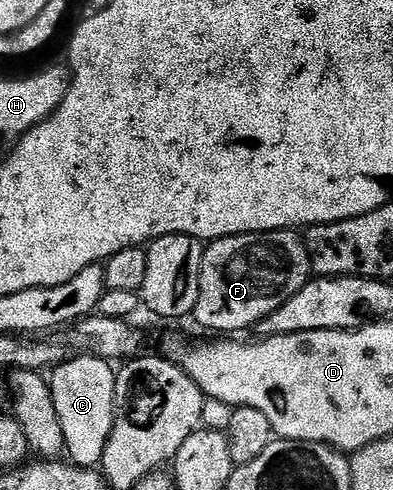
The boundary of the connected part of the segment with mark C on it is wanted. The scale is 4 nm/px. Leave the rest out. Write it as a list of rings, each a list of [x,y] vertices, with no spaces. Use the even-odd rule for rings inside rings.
[[[78,354],[51,369],[48,381],[51,386],[51,397],[54,398],[55,413],[58,414],[58,420],[62,425],[65,453],[69,461],[81,468],[97,467],[103,461],[106,442],[109,440],[110,430],[113,429],[113,404],[116,401],[115,367],[97,356]]]

